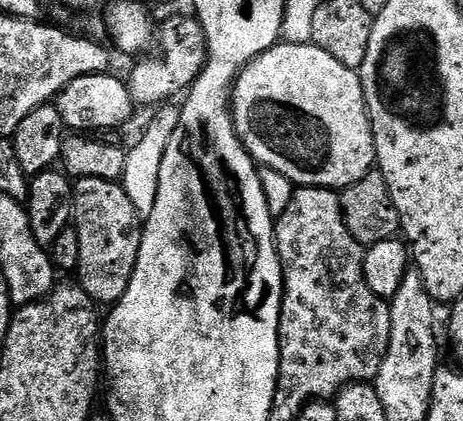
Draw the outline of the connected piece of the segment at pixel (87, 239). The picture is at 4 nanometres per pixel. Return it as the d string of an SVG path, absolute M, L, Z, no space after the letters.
M77 178L72 188L72 222L78 232L78 285L93 302L111 308L126 292L130 276L134 276L142 233L142 216L134 204L130 204L130 196L126 196L119 181Z

